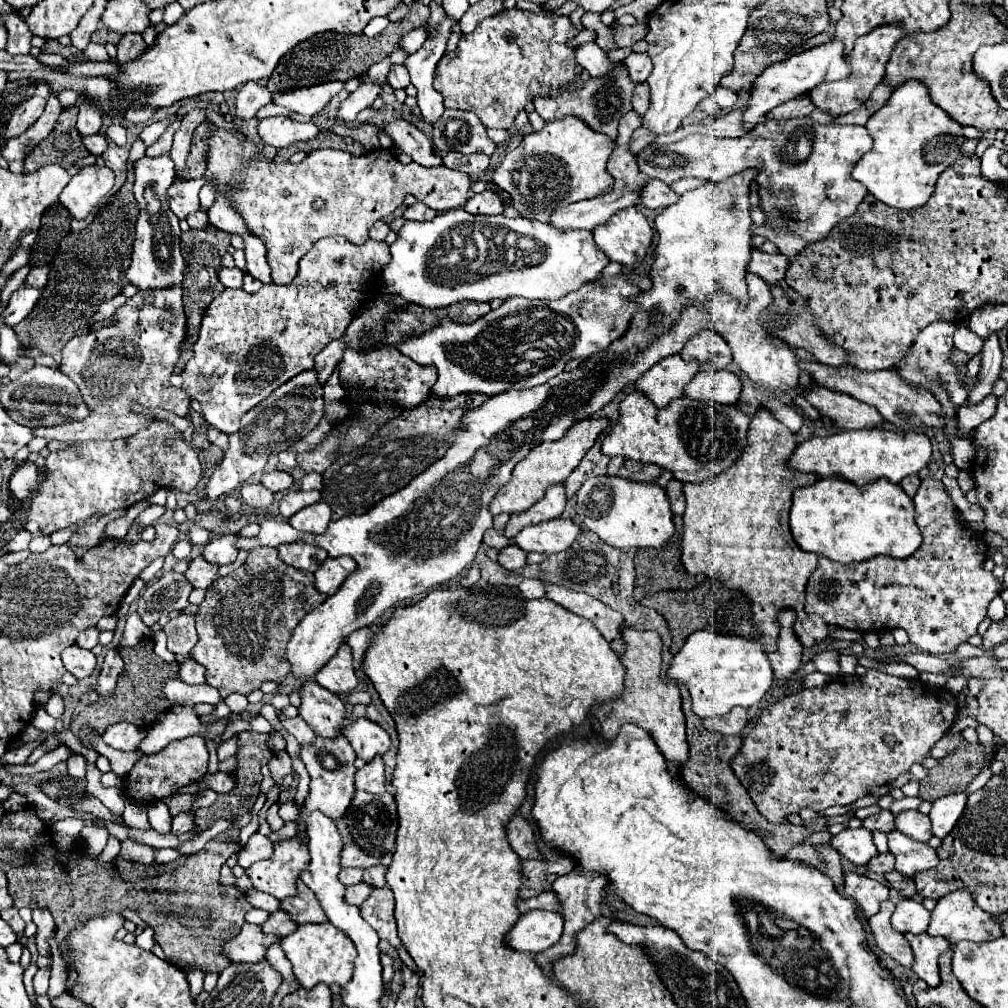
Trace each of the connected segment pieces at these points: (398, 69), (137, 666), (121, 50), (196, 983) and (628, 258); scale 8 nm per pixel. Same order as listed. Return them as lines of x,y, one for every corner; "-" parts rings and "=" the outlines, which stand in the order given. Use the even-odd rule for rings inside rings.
394,65
388,73
388,83
394,87
394,89
406,89
410,85
410,75
408,75
408,69
404,65
=
150,637
142,639
138,645
134,647
118,647
118,653
124,661
124,671
120,673
118,677
118,683
116,683
116,691
110,699
104,699
104,701
96,701
92,705
88,705
70,725
70,731
80,737
84,727
90,729
88,737
82,739
84,745
90,745
92,747
92,739
94,737
102,737
104,731
114,725
114,723
120,723
120,721
126,721
126,723
134,723
136,727
150,727
154,723
154,719
166,711
170,707
170,703
164,699
162,695
162,685
166,679
174,679
176,677
176,667
174,665
168,665
164,663
160,657
154,655
154,641
=
126,35
126,39
120,39
120,43
116,47
118,47
118,57
116,57
118,65
126,65
126,63
138,59
148,49
142,35
=
194,969
194,971
186,971
186,977
188,977
190,985
192,985
192,991
190,991
190,995
192,995
192,1001
194,1001
194,999
200,995
200,991
202,991
204,973
202,973
200,969
=
636,207
620,209
594,231
594,241
612,261
632,265
642,261
652,245
652,227

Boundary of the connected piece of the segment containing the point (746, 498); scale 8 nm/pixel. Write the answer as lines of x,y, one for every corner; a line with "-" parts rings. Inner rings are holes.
760,409
760,411
752,417
750,431
748,431
748,443
746,443
742,455
738,457
738,461
734,461
734,465
730,465
722,475
716,475
716,477
708,479
708,481
702,481
702,483
684,483
686,513
684,513
684,535
682,535
682,563
684,563
684,567
686,567
686,571
688,571
690,575
696,576
704,574
708,579
722,579
724,585
734,587
734,589
746,593
746,595
750,597
750,601
752,601
754,623
756,623
756,629
758,629
758,633
762,635
762,641
764,641
764,643
776,643
776,637
778,637
778,623
776,623
776,617
778,617
778,613
780,613
782,609
788,609
788,607
790,607
790,609
796,609
797,619
794,623
795,634
798,635
798,639
802,641
804,647
810,647
810,645
814,645
814,643
818,643
818,641
822,641
822,639
828,637
828,625
824,620
818,617
818,615
806,615
806,611
804,611
804,587
806,587
806,581
808,581
810,573
812,573
814,567
818,565
818,555
806,553
806,551
802,551
802,549
794,543
794,539
792,539
792,535
790,535
790,525
788,525
788,509
790,509
790,505
792,505
792,493
794,493
794,489
796,489
796,487
802,487
802,485
814,485
818,477
816,477
814,473
802,473
802,471
796,471
796,469
790,469
790,467
788,467
788,459
790,459
790,455
794,453
796,445
798,445
798,443
796,443
796,435
794,435
786,425
782,425
782,423
772,415
772,411

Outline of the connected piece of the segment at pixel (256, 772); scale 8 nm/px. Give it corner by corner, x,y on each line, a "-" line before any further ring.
240,733
240,743
238,743
238,755
236,755
236,771
232,773
236,779
236,787
230,793
220,793
218,799
214,801
214,805
206,807
206,809
196,809
196,817
194,817
194,831
206,831
208,827
214,825
216,819
240,819
244,813
248,813
256,801
256,797
260,795
260,783
262,783
262,765
268,765
268,761
274,757
274,751
268,747
268,733

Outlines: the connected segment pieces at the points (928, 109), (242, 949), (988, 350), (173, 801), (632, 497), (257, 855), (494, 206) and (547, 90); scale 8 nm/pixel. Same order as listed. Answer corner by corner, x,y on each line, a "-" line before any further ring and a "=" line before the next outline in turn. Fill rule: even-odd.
914,79
898,85
886,107
876,111
866,127
874,137
874,149
856,163
852,177
866,185
868,193
878,201
902,211
920,207
930,199
938,175
962,155
960,149
966,141
964,135
944,131
964,129
964,125
956,123
944,109
936,107
928,87
=
244,923
240,935
234,937
232,943
228,943
224,947
224,953
232,961
240,961
240,963
260,963
260,961
264,961
268,947
272,943
276,943
276,941
280,941
278,935
264,933
260,925
=
990,333
984,339
982,365
980,365
980,373
978,373
976,385
970,389
968,403
980,403
984,397
988,397
990,391
992,391
992,385
1000,377
1000,371
1002,371
1002,349
1000,349
1000,341
998,341
998,335
996,333
=
172,795
172,797
164,799
164,803
168,805
170,815
178,815
192,807
192,795
=
598,475
584,481
584,485
578,491
578,503
576,513
584,527
594,531
606,545
616,549
628,549
628,547
662,547
674,533
672,523
672,509
666,491
658,483
638,483
624,477
610,477
610,475
-
608,485
612,489
612,507
602,515
594,517
592,511
588,511
590,493
594,487
=
254,833
248,843
244,845
244,849
238,853
238,865
242,867
250,867
256,861
262,859
270,859
274,853
274,843
262,835
262,833
=
486,189
480,195
474,195
468,203
466,203
466,211
476,213
476,215
502,215
504,213
504,201
500,199
498,193
=
506,9
480,21
474,33
460,37
458,49
440,59
434,87
444,95
448,109
474,111
484,127
510,129
528,97
556,95
552,91
560,91
580,77
582,67
574,61
574,47
566,45
576,33
564,15
544,17
530,11

